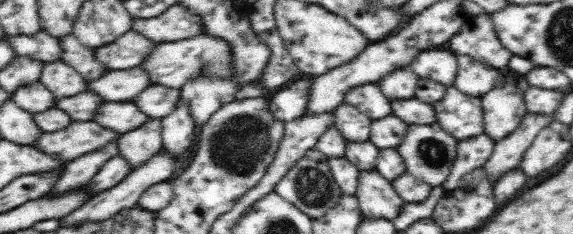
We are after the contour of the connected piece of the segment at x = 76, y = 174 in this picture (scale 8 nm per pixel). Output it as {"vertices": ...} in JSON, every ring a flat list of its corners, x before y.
{"vertices":[[108,143,98,151,85,154,66,163,60,179,56,181,55,187,45,197,56,197,60,193,74,191,74,189,80,189,80,187,87,185,96,172,104,166,104,163,117,156,118,153,118,143]]}

